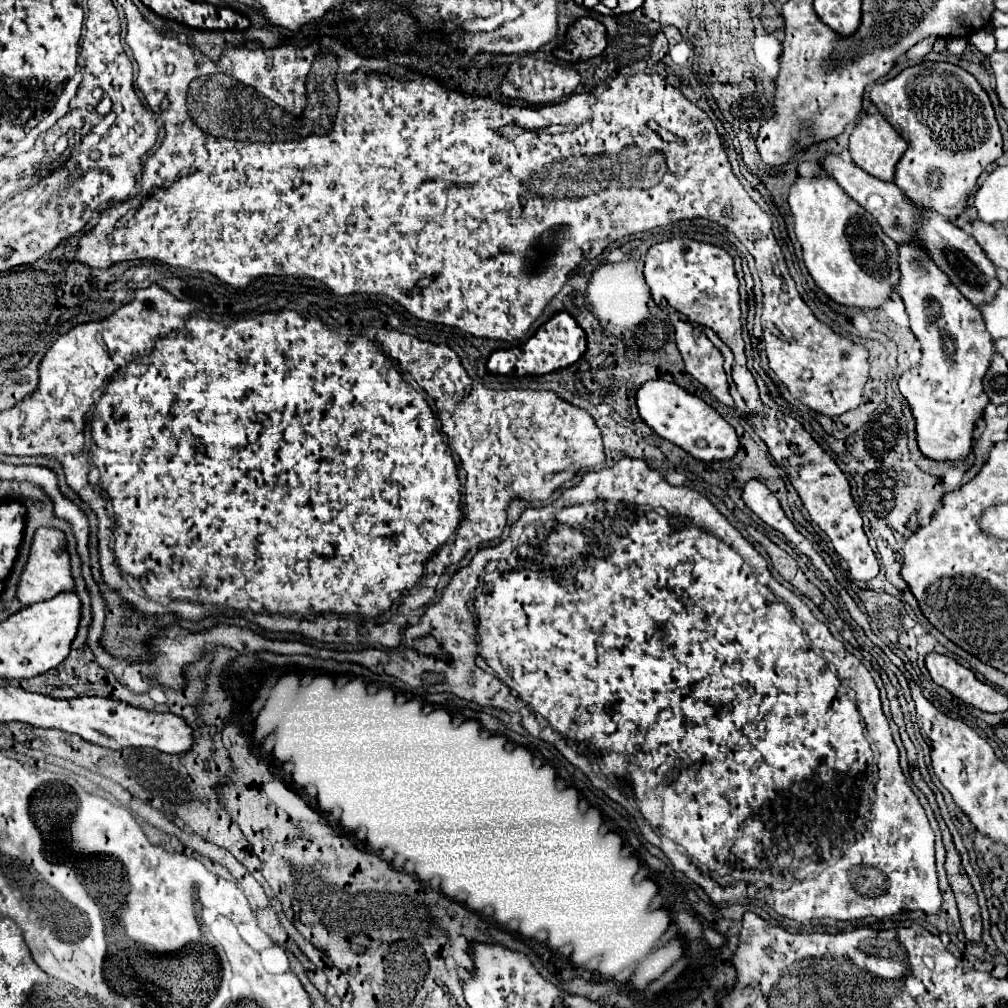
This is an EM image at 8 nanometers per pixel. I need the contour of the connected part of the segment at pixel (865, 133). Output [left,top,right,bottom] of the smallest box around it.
[849,112,907,182]

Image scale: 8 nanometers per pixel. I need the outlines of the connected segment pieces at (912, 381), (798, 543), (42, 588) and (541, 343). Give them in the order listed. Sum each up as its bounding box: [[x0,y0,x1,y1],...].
[[899,244,995,462],[741,480,837,584],[17,528,75,606],[487,312,587,376]]

